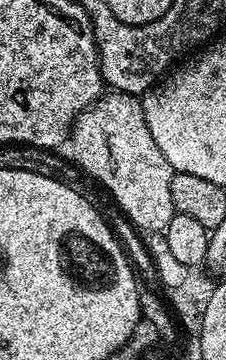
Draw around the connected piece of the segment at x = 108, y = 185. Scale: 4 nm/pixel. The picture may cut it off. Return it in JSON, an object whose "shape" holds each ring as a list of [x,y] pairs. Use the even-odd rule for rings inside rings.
{"shape":[[[106,92],[86,105],[71,125],[73,139],[72,160],[98,186],[105,185],[104,192],[116,201],[130,223],[146,234],[160,233],[171,223],[175,212],[171,203],[171,179],[174,170],[163,159],[159,143],[147,129],[143,107],[136,96]]]}

